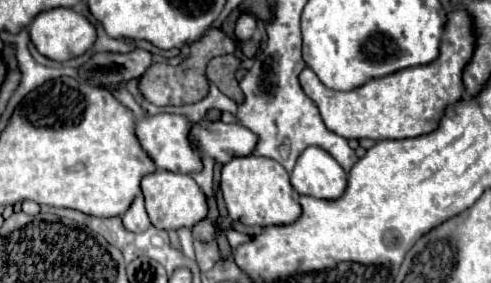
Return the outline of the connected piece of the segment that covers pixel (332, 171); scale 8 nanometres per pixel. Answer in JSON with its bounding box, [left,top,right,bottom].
[290,147,346,199]

